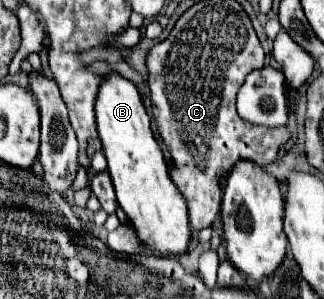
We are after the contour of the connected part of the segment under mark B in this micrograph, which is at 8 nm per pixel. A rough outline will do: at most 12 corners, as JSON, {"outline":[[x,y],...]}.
{"outline":[[115,71],[95,119],[117,203],[159,255],[183,253],[187,205],[137,85]]}

